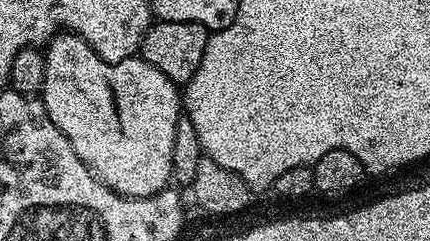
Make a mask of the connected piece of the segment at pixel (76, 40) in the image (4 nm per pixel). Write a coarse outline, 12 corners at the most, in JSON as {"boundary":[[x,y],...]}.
{"boundary":[[51,37],[52,123],[122,197],[172,181],[179,86]]}

